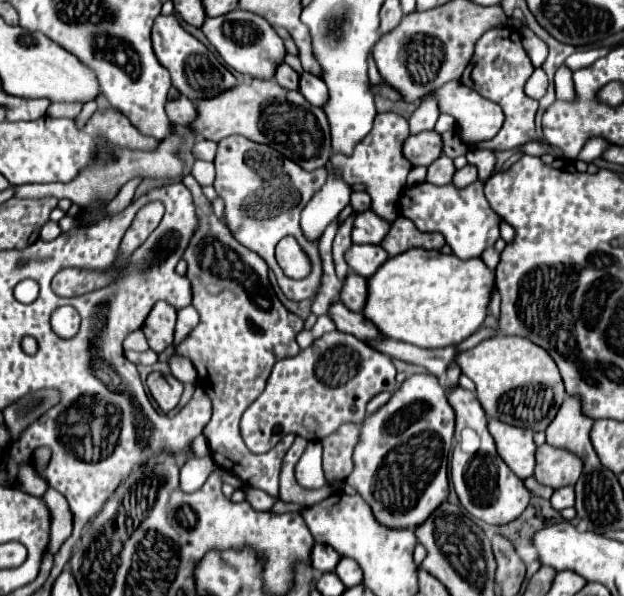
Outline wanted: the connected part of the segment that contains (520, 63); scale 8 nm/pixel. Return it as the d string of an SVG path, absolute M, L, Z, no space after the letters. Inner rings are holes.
M503 27L503 29L487 31L479 39L479 43L475 45L473 59L463 73L463 83L469 83L479 95L501 105L501 109L505 113L505 123L491 141L479 143L477 147L485 147L491 151L507 151L507 149L515 149L515 147L521 147L521 145L537 139L535 111L537 111L539 103L535 99L529 99L523 93L523 85L531 77L531 73L533 73L533 65L521 45L521 35L517 29Z

